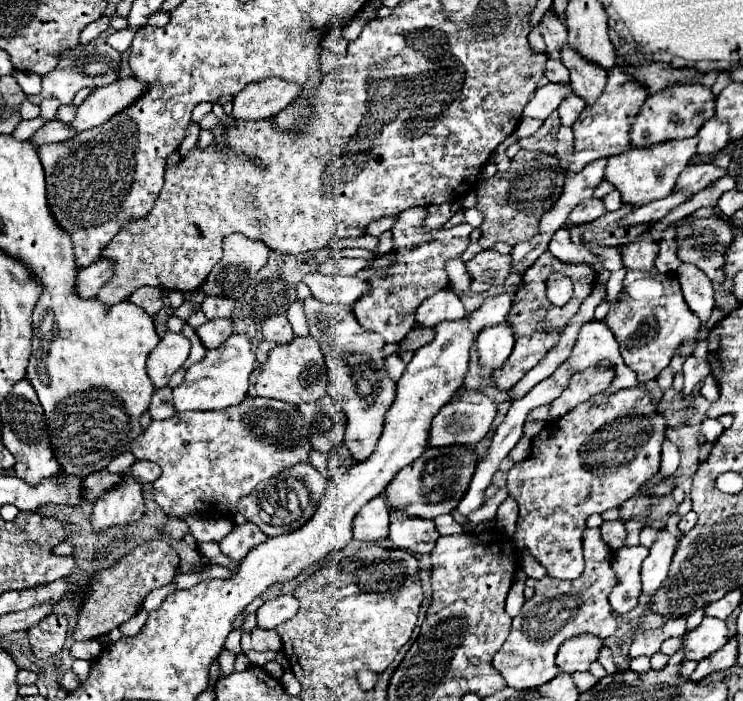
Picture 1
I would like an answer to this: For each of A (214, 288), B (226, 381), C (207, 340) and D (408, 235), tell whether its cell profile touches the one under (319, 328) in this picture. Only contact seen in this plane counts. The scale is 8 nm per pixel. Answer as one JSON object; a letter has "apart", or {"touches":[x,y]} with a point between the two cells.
{"A":"apart","B":"apart","C":"apart","D":{"touches":[365,327]}}

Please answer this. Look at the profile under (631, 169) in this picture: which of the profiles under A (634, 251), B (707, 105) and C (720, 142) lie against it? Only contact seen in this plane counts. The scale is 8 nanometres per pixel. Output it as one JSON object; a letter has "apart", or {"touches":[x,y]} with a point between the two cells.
{"A":"apart","B":{"touches":[663,142]},"C":{"touches":[697,145]}}

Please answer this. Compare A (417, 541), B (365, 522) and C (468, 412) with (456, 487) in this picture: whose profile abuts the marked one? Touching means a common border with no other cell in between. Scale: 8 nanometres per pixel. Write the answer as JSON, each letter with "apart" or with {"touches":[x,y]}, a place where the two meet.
{"A":{"touches":[412,515]},"B":{"touches":[386,502]},"C":{"touches":[453,444]}}

